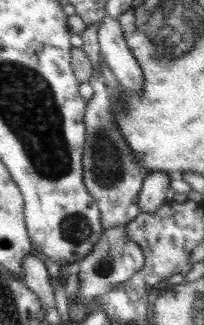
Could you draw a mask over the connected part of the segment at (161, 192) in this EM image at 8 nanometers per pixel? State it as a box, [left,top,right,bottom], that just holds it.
[139,172,175,212]

